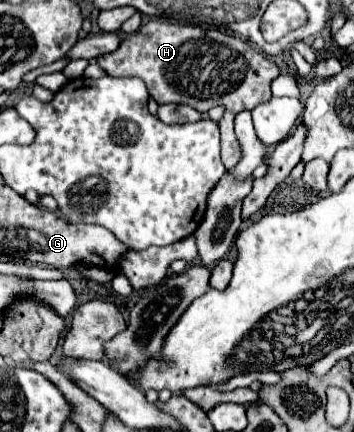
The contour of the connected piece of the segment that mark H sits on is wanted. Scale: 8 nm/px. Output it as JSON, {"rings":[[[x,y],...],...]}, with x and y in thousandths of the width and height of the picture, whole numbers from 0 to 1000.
{"rings":[[[427,46],[410,60],[398,60],[381,79],[359,83],[342,97],[336,116],[325,116],[314,125],[285,125],[274,134],[274,148],[308,176],[398,181],[415,194],[415,208],[444,241],[506,236],[506,241],[534,241],[562,259],[585,259],[590,250],[630,241],[641,255],[619,282],[619,292],[624,292],[624,370],[641,394],[653,394],[675,375],[675,329],[664,324],[658,273],[681,255],[715,255],[720,245],[760,236],[766,231],[760,199],[788,176],[788,153],[771,139],[749,134],[732,116],[698,111],[686,120],[669,120],[664,88],[647,79],[624,79],[613,69],[573,69],[562,60],[506,60],[506,56],[483,56],[483,51],[449,51],[449,46]]]}

